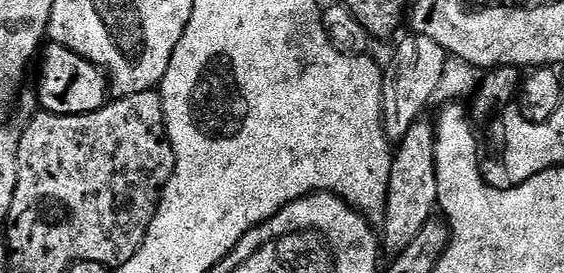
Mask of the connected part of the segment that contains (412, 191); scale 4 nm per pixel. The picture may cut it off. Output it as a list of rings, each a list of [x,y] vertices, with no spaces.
[[[418,121],[410,125],[410,133],[398,140],[392,157],[390,185],[382,216],[382,251],[383,254],[385,251],[388,257],[401,255],[406,245],[410,245],[414,237],[418,237],[418,229],[422,229],[422,225],[426,225],[433,218],[432,210],[435,212],[438,207],[438,187],[434,169],[434,127],[431,122],[424,122]]]

